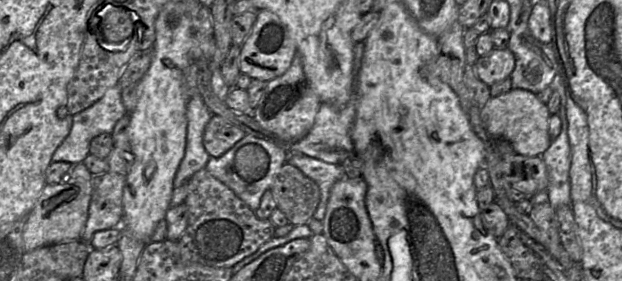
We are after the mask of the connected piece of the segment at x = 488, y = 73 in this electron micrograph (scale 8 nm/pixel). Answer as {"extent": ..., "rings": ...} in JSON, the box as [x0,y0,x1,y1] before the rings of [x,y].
{"extent":[475,48,515,86],"rings":[[[494,48],[489,54],[479,56],[475,70],[481,81],[492,86],[496,82],[511,77],[515,64],[515,55],[511,50]]]}

